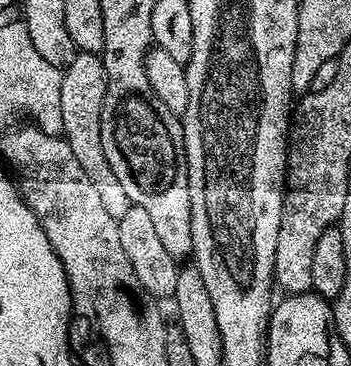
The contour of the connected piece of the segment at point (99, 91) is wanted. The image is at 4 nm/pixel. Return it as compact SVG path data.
M75 52L72 63L62 69L60 116L64 119L64 127L61 136L68 143L68 147L72 147L72 155L76 155L80 167L84 167L84 175L92 179L92 187L96 187L108 215L119 218L128 211L130 200L120 179L116 179L112 167L108 167L108 158L104 156L104 143L100 139L100 119L105 94L106 72L101 56L97 53Z

